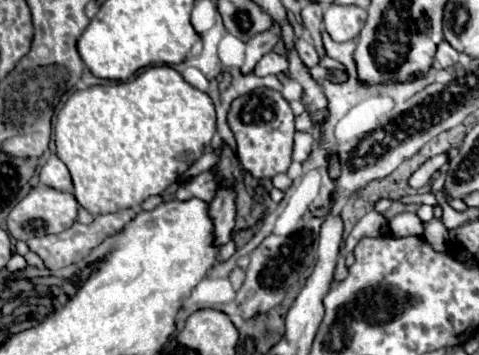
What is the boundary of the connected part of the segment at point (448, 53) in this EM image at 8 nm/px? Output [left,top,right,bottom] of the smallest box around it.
[436,42,458,68]

